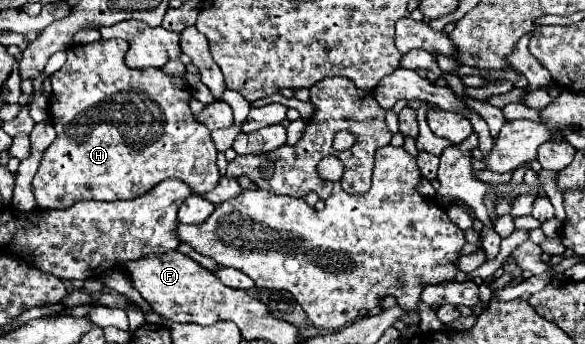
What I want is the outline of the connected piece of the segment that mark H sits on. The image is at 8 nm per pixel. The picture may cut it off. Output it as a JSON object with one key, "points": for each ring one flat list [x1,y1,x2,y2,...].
{"points":[[122,39,72,45,68,49,68,61,50,77,50,119,56,127,56,139,44,151,32,181,32,193,40,209,68,209,76,201,86,199,136,199,170,177,184,181,196,195,204,195,218,185,216,147,210,139,210,129,190,113,190,87,184,79,170,77,160,69,130,69,124,63,126,51,128,43]]}

